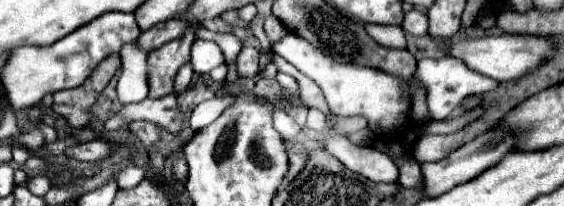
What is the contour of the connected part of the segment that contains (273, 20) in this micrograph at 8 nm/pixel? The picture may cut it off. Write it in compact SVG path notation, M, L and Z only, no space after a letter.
M269 16L264 23L264 30L269 38L269 40L275 44L281 38L283 38L286 34L288 34L285 26L277 19L275 16Z

